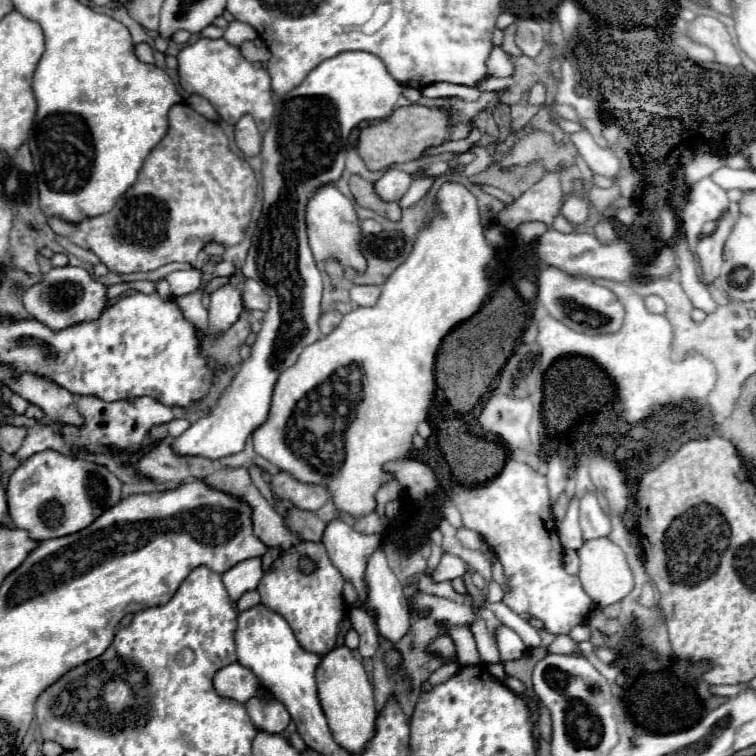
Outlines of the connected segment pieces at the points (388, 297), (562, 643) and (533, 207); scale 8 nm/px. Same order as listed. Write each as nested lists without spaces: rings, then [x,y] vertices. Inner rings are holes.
[[[444,183],[438,191],[438,205],[442,215],[432,217],[428,229],[418,233],[410,257],[382,285],[378,303],[372,309],[356,307],[344,315],[342,323],[330,335],[302,351],[298,363],[280,375],[266,423],[252,433],[254,449],[260,457],[302,483],[326,485],[336,509],[356,519],[376,511],[378,489],[394,479],[394,475],[386,475],[386,471],[382,471],[384,463],[408,459],[414,449],[412,437],[418,435],[418,423],[428,419],[436,391],[434,355],[438,351],[438,343],[442,343],[446,331],[450,331],[454,323],[470,319],[488,295],[486,269],[494,251],[484,239],[484,227],[480,223],[474,195],[458,183]]]
[[[556,635],[548,651],[550,653],[572,653],[572,651],[578,651],[578,645],[568,635]]]
[[[546,173],[538,183],[534,183],[522,197],[518,197],[514,203],[506,205],[498,213],[498,223],[514,231],[522,223],[530,221],[542,221],[548,227],[552,225],[554,217],[560,213],[562,205],[562,189],[560,179],[556,173]]]

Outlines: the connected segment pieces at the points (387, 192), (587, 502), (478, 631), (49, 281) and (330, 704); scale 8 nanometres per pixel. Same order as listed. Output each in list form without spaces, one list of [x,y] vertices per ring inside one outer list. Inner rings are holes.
[[[388,169],[384,173],[384,177],[374,183],[374,187],[376,187],[376,193],[382,199],[394,201],[394,199],[402,197],[408,191],[410,183],[412,183],[412,177],[408,173],[400,171],[400,169]]]
[[[586,493],[580,499],[580,527],[582,527],[584,539],[608,537],[612,531],[610,517],[604,513],[594,493]]]
[[[476,619],[476,623],[472,625],[472,631],[474,631],[474,635],[476,635],[476,645],[478,645],[478,653],[480,653],[482,661],[484,661],[484,663],[498,663],[498,661],[500,661],[498,647],[496,647],[496,643],[492,641],[492,637],[490,637],[484,621],[480,623],[480,621]]]
[[[52,267],[38,283],[20,291],[20,301],[24,309],[50,327],[52,331],[62,331],[66,327],[100,319],[100,315],[108,307],[108,285],[100,283],[90,271],[84,267]]]
[[[344,645],[338,649],[332,649],[322,663],[316,669],[316,681],[318,681],[318,697],[324,709],[324,715],[328,719],[328,727],[334,735],[334,741],[344,747],[348,753],[358,755],[366,751],[368,743],[376,735],[376,703],[372,685],[368,681],[366,669],[358,659],[354,659],[352,651]]]

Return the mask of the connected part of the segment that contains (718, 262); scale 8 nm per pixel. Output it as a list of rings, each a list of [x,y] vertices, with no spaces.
[[[724,213],[720,219],[718,219],[718,227],[712,235],[708,237],[702,237],[698,241],[698,247],[696,247],[696,253],[698,253],[698,259],[700,259],[700,265],[702,265],[702,271],[704,271],[704,281],[706,283],[712,283],[718,275],[720,275],[720,269],[722,269],[722,247],[730,235],[734,227],[734,219]]]

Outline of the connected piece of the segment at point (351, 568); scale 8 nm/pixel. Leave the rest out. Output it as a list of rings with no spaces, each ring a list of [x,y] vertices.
[[[344,521],[328,523],[322,539],[332,565],[342,573],[344,581],[350,581],[356,589],[358,601],[364,603],[368,599],[368,585],[366,585],[366,565],[370,555],[380,547],[382,535],[364,535],[354,531]]]

